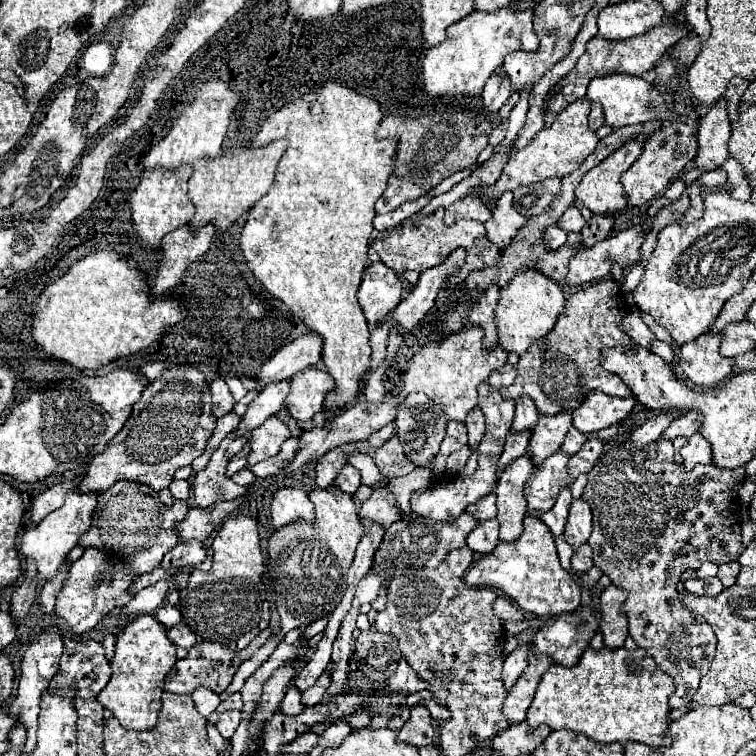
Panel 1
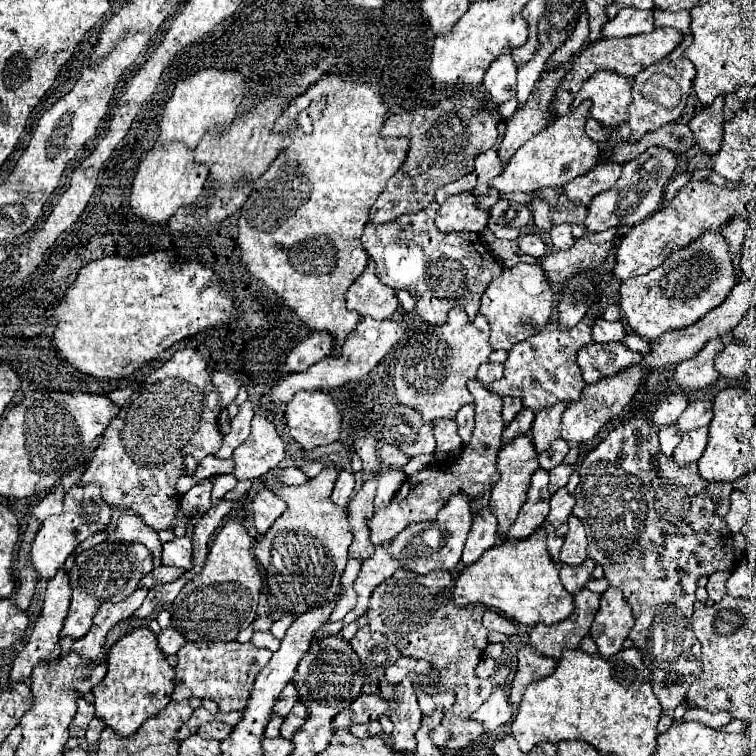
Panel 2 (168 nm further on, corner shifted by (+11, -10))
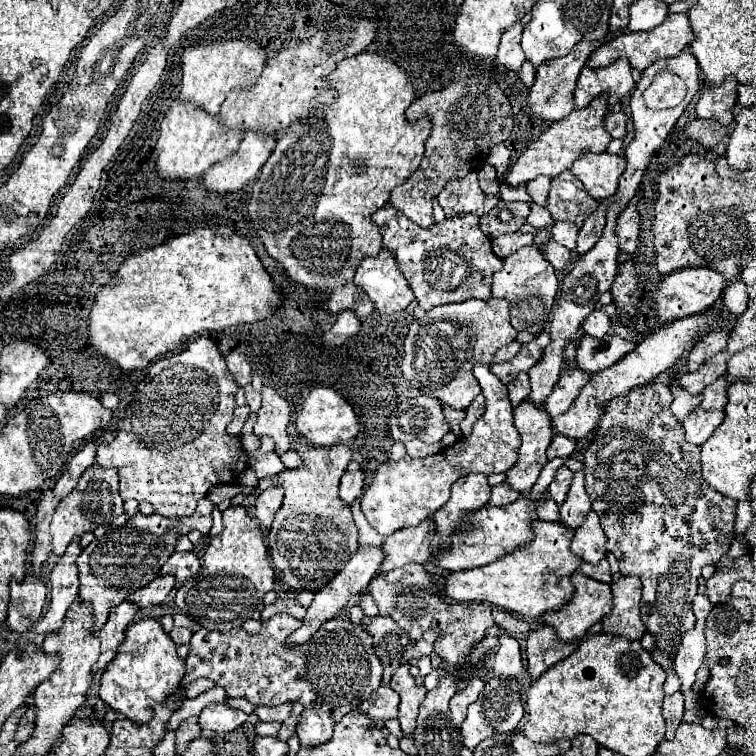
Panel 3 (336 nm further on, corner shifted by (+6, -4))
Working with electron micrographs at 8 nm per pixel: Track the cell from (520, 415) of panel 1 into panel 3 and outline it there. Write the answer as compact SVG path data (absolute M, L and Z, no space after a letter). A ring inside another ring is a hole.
M519 373L509 385L509 399L513 403L513 407L517 407L521 401L525 401L531 393L531 387L529 387L529 375L527 373Z

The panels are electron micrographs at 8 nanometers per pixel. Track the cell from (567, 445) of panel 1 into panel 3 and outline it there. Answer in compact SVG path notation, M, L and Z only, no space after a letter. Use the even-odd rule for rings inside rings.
M555 435L551 445L549 445L549 449L547 449L547 457L549 459L555 459L555 457L565 459L565 457L569 457L573 453L573 449L575 449L575 441L573 439L563 437L563 435Z

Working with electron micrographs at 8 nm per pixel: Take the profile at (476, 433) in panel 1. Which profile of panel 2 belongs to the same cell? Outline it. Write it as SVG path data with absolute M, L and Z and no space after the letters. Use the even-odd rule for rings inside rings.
M464 405L458 415L456 415L456 423L458 423L458 433L462 437L464 443L470 441L470 435L472 435L472 429L474 429L474 405Z

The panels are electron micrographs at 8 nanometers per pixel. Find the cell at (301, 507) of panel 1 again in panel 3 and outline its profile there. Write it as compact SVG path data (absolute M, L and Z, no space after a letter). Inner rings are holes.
M269 487L265 489L255 503L255 517L263 527L271 527L275 513L281 509L283 503L283 489L281 487Z

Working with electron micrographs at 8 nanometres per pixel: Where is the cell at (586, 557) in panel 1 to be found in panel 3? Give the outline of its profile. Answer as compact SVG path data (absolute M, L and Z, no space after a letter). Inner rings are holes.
M601 561L599 565L589 565L589 563L583 563L581 567L581 573L595 579L595 581L601 581L601 583L607 583L611 585L613 583L613 575L611 575L611 569L609 569L609 561Z

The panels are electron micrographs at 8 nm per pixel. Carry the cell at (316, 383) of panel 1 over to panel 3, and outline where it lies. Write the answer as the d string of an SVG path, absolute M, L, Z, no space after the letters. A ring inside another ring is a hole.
M315 387L303 403L301 415L295 421L299 435L303 435L311 445L335 445L353 439L359 433L359 419L353 407L333 389L329 387Z

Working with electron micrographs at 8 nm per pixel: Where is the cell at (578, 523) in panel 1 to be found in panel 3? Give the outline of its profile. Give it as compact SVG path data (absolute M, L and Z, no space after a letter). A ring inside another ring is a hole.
M591 511L585 523L575 531L573 541L571 541L571 551L579 555L583 561L597 565L607 555L605 543L607 543L607 535L601 529L599 515Z

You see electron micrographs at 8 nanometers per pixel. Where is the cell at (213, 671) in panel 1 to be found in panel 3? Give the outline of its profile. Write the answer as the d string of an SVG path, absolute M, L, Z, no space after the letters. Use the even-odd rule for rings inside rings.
M289 613L273 615L263 621L257 635L247 633L243 627L227 633L199 629L189 643L187 673L183 685L199 677L207 677L221 685L229 697L245 697L253 705L279 705L285 701L299 701L305 705L297 735L301 745L317 747L331 739L333 725L351 709L357 709L379 685L383 667L373 651L369 633L351 623L349 617L337 615L325 621L319 631L303 645L287 647L285 639L301 625ZM299 655L313 655L299 675Z

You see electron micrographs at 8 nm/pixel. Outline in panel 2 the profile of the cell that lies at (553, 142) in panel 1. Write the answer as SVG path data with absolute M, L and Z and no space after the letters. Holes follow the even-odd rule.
M580 103L570 113L556 117L546 129L542 129L538 135L534 135L516 151L516 155L510 159L504 171L498 177L494 177L490 185L498 189L502 195L514 191L532 193L542 187L562 187L574 177L584 175L588 169L594 167L594 163L600 157L598 145L584 133L586 117L588 117L588 103Z

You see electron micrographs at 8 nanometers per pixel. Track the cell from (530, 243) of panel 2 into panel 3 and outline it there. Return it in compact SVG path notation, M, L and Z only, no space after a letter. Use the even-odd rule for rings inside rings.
M517 231L517 233L509 233L509 235L501 235L501 237L493 239L491 249L499 259L505 259L511 253L515 253L517 249L521 249L525 245L531 245L531 243L533 243L533 235Z

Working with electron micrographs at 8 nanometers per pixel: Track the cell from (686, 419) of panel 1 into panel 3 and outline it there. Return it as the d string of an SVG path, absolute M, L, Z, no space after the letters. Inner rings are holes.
M719 377L713 385L709 385L703 391L701 407L703 409L723 409L727 405L727 385L729 381L725 377Z

